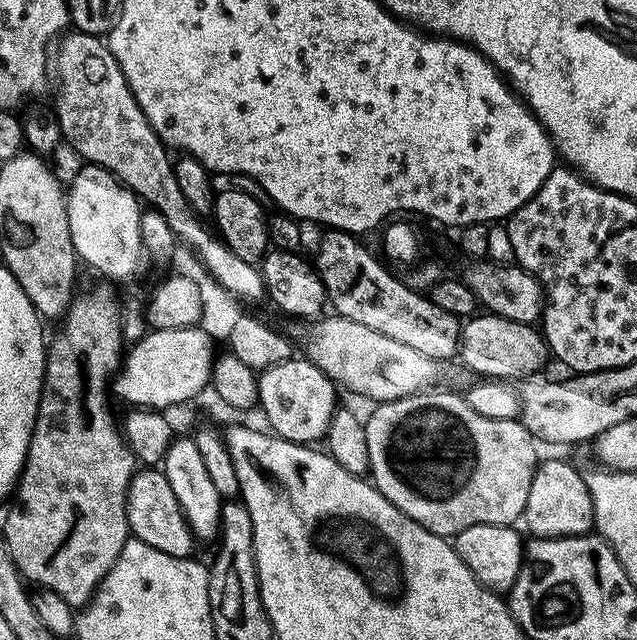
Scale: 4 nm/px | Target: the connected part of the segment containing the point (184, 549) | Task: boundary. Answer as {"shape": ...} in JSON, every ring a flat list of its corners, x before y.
{"shape":[[140,469,132,476,132,483,128,486,128,529,135,538,146,541,146,545,154,545,154,549,162,549,162,553,170,553,170,557,182,557,183,559,189,558,193,554,192,543,194,544,194,536,188,522,184,516,184,510,178,505,178,497,174,497,174,489,170,489,170,481,166,481,163,470,160,469]]}

